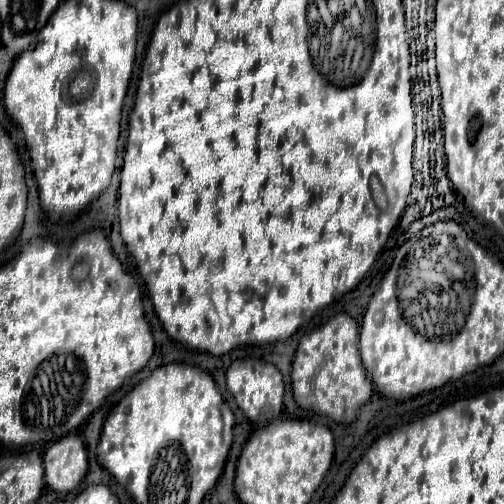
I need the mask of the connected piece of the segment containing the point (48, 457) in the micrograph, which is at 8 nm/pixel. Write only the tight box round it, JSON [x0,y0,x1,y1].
[43,434,89,492]

